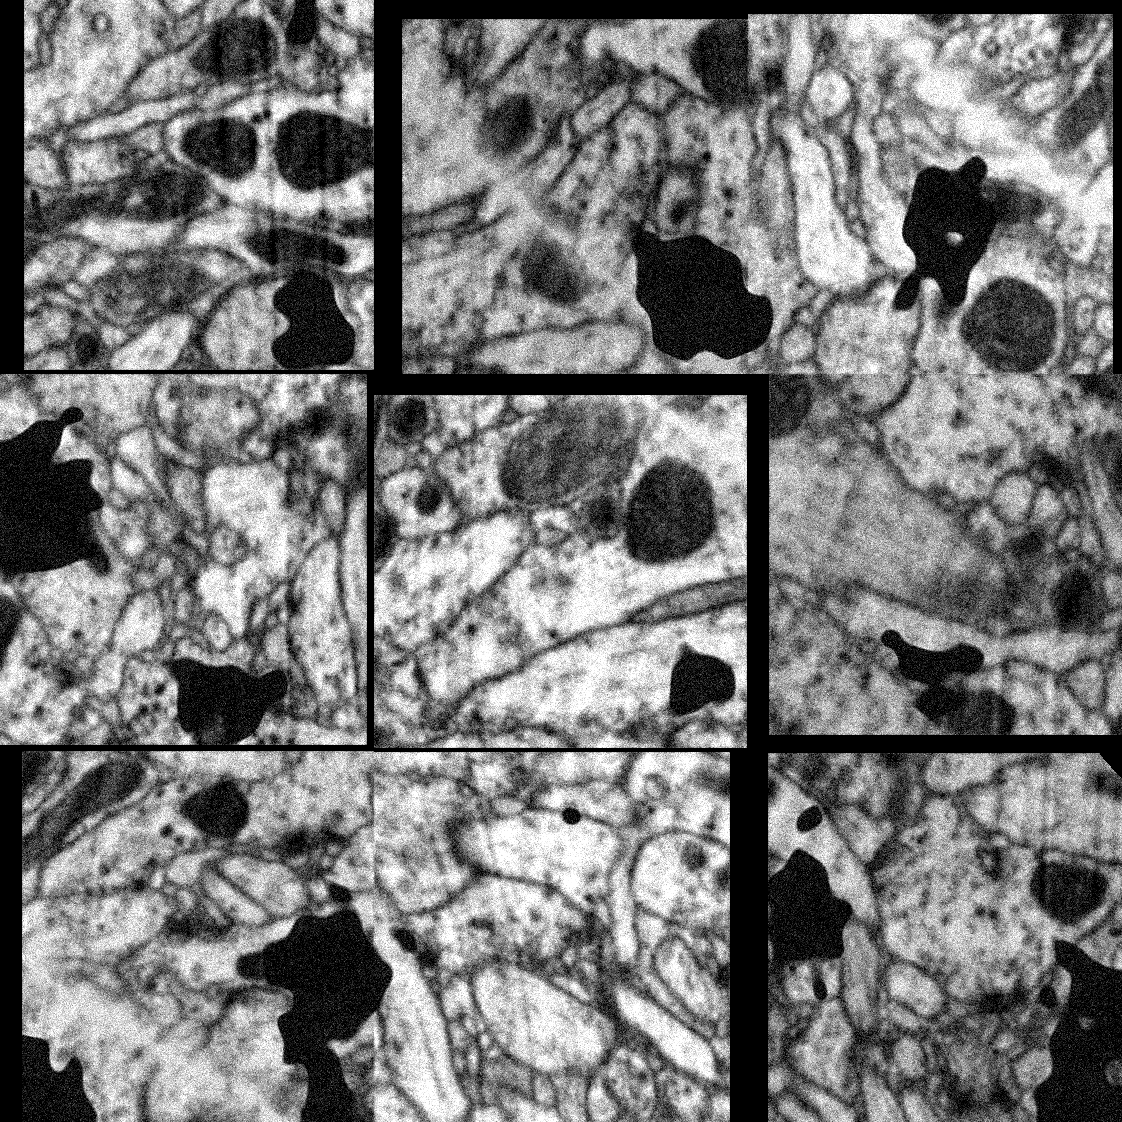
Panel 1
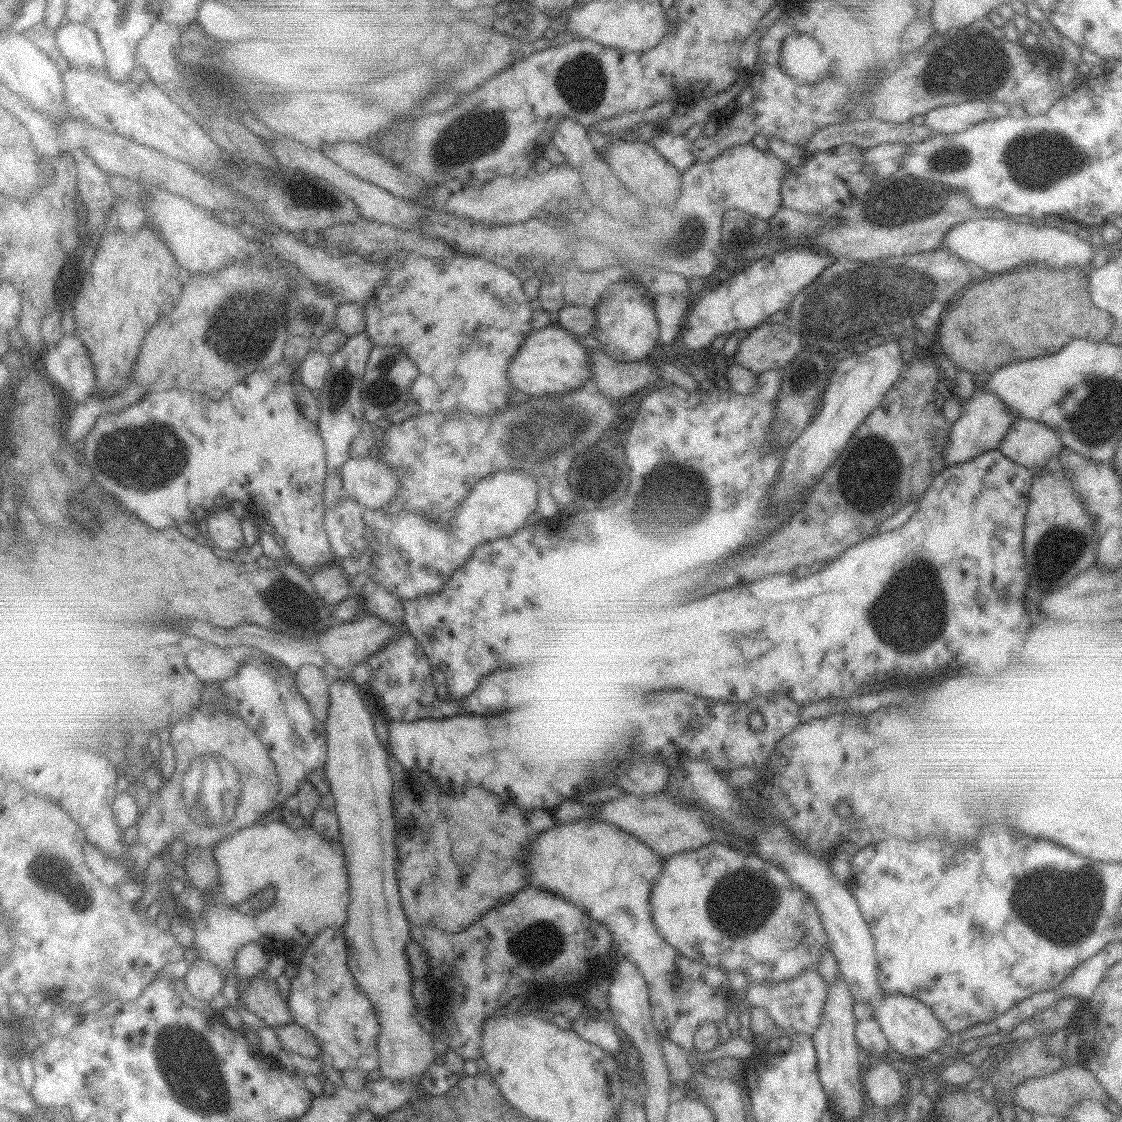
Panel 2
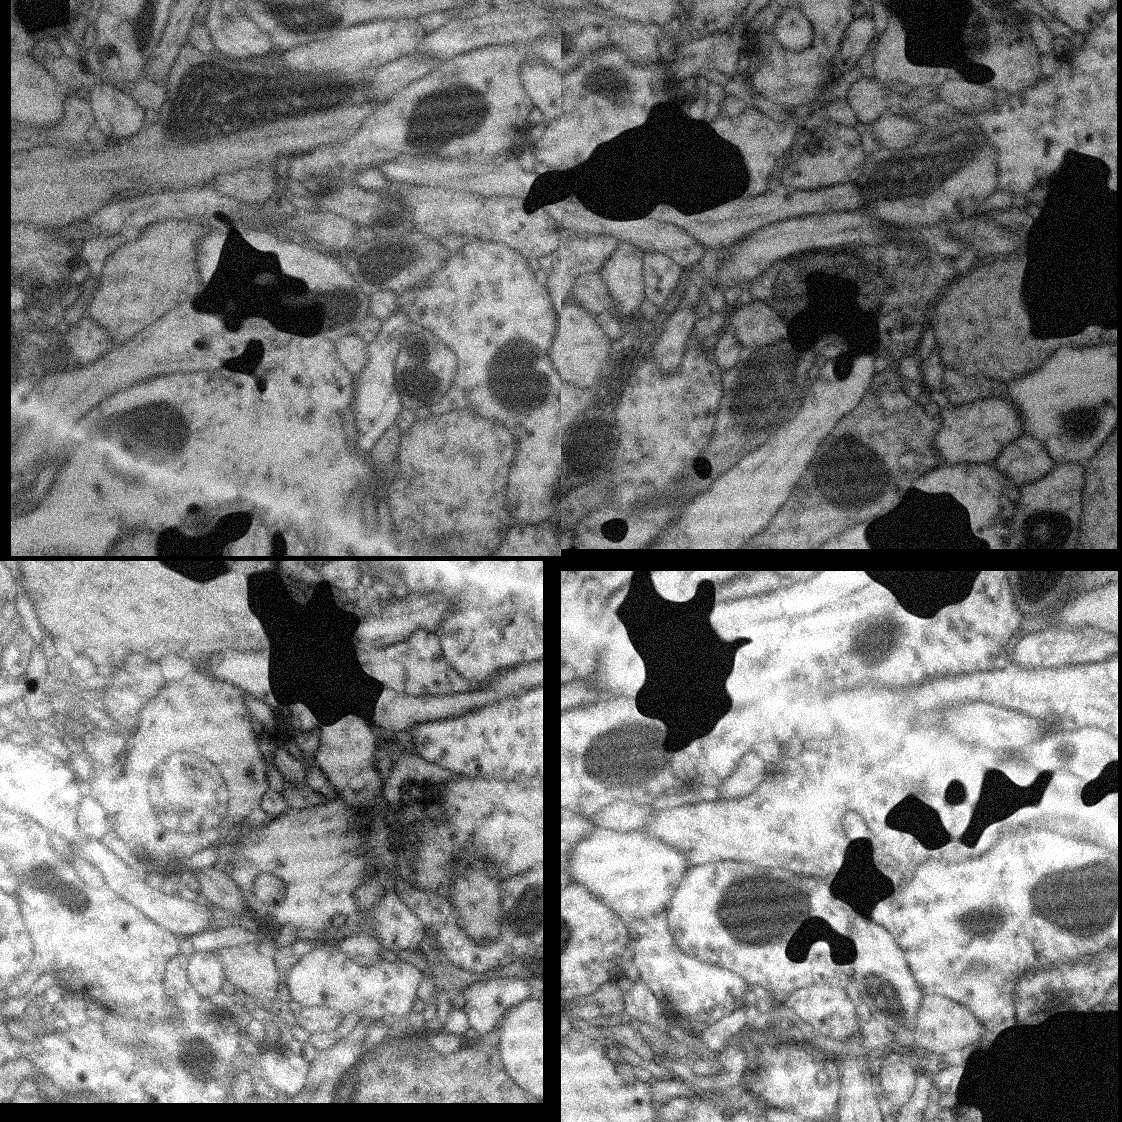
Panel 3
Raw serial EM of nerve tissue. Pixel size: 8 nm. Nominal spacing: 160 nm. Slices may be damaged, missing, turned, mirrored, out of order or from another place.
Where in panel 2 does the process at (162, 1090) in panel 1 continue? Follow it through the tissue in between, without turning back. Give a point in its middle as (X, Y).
(553, 364)

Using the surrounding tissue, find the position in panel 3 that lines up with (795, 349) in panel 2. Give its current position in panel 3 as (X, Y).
(772, 330)

